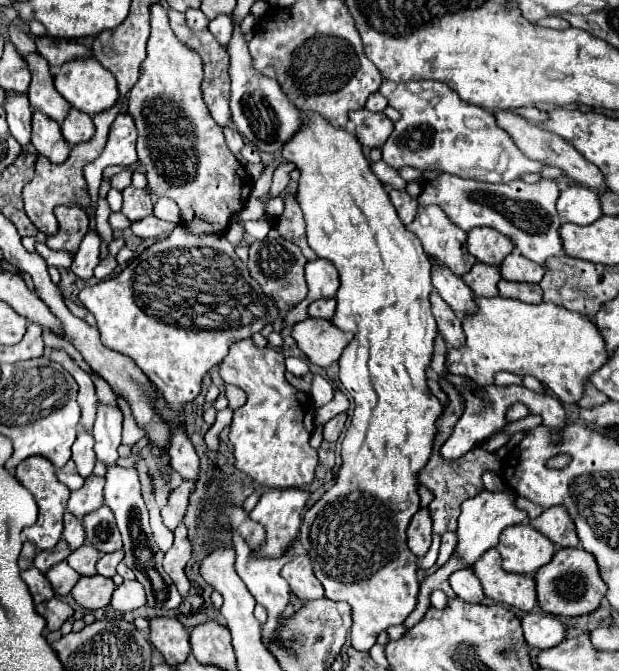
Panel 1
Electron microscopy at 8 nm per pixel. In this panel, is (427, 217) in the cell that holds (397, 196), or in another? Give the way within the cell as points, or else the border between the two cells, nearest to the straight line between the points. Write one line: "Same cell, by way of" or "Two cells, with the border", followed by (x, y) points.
Two cells, with the border (406, 225), (411, 224), (416, 219), (419, 207)

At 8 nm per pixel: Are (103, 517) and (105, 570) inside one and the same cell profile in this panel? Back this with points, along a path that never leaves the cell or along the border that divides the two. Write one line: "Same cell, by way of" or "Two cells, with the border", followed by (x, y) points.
Two cells, with the border (100, 556), (109, 554), (110, 552), (123, 550)

